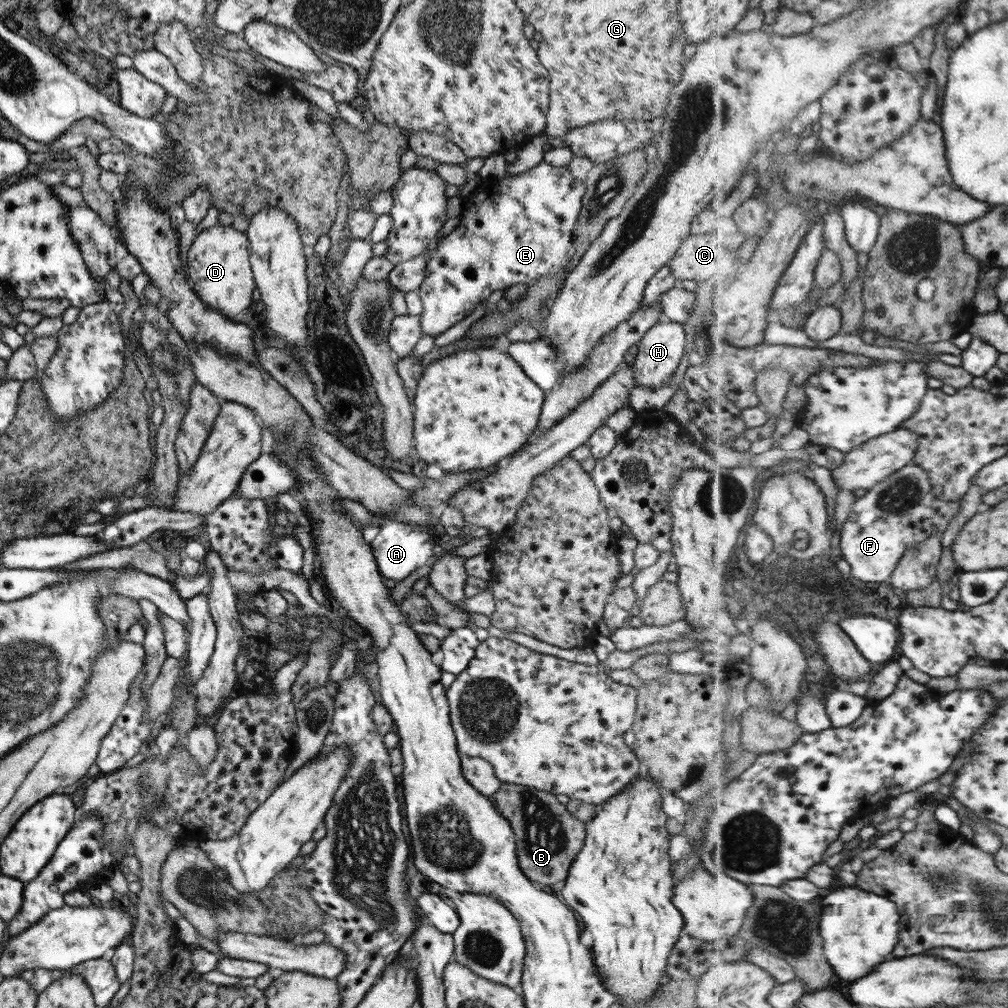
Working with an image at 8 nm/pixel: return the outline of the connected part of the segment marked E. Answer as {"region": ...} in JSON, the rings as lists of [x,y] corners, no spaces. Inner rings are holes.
{"region":[[[542,160],[533,168],[517,176],[507,175],[497,184],[488,189],[478,189],[474,196],[469,197],[471,215],[463,214],[452,233],[437,243],[424,268],[423,282],[417,289],[422,304],[419,314],[422,336],[428,334],[433,341],[438,334],[468,316],[495,290],[514,284],[527,285],[540,276],[561,272],[573,253],[573,225],[579,216],[584,191],[583,184],[571,176],[567,166],[551,166]]]}

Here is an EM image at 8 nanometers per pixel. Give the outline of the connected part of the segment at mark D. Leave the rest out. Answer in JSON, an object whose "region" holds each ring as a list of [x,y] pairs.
{"region":[[[219,224],[203,229],[184,253],[186,283],[205,306],[221,312],[221,317],[232,320],[251,302],[254,282],[248,256],[249,241],[244,232],[237,232],[230,225],[223,227]]]}

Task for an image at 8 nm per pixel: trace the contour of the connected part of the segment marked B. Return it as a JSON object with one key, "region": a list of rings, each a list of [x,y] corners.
{"region":[[[501,783],[490,799],[498,814],[510,824],[515,839],[518,865],[527,880],[537,887],[539,885],[550,887],[555,882],[564,880],[571,861],[582,847],[586,833],[584,823],[571,815],[563,804],[559,804],[555,795],[523,785]]]}

